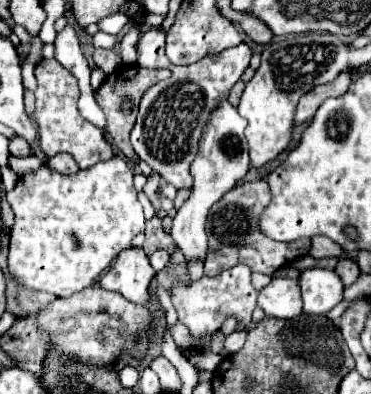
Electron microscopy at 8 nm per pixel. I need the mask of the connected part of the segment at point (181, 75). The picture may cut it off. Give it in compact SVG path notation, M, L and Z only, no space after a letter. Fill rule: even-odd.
M148 29L140 35L138 47L136 47L140 65L168 67L172 71L172 77L166 81L160 81L158 85L150 87L144 93L130 141L132 141L134 153L140 159L144 159L156 173L160 173L162 179L172 183L176 189L184 189L184 187L190 187L192 183L190 163L196 157L198 139L210 117L210 111L218 107L218 103L228 99L230 89L250 65L252 49L246 43L240 43L238 47L226 49L220 55L212 55L212 57L200 59L198 63L180 67L180 65L170 63L170 59L166 59L165 43L166 33L162 29ZM174 83L180 83L180 85L196 83L198 87L172 87Z

